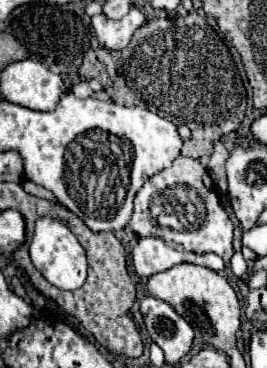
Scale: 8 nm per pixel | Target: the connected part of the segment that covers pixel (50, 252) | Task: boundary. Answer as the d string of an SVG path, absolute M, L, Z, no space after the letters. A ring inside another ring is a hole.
M38 217L34 225L34 237L30 241L30 259L34 267L52 283L54 287L62 291L74 291L84 285L86 281L86 251L74 237L74 233L60 225L54 223L50 217Z

